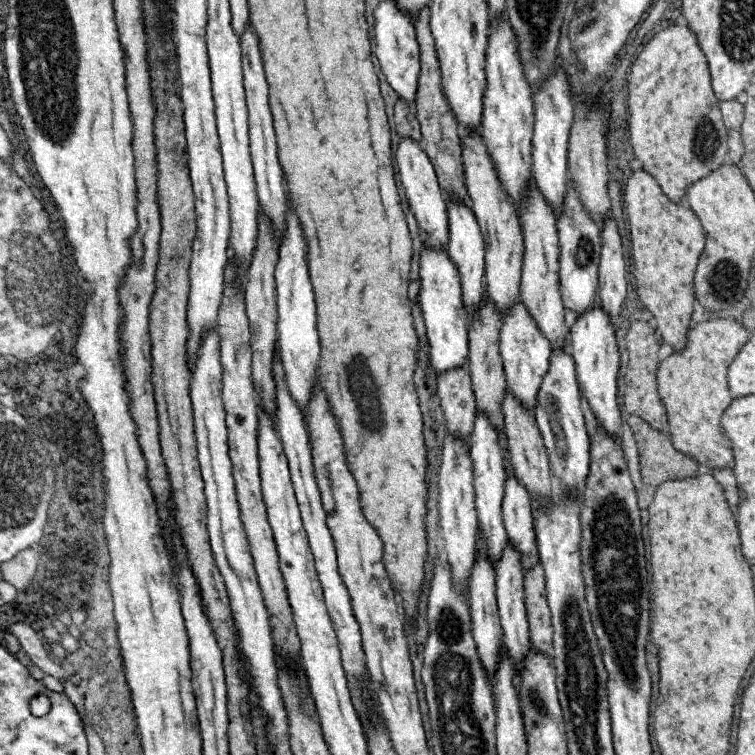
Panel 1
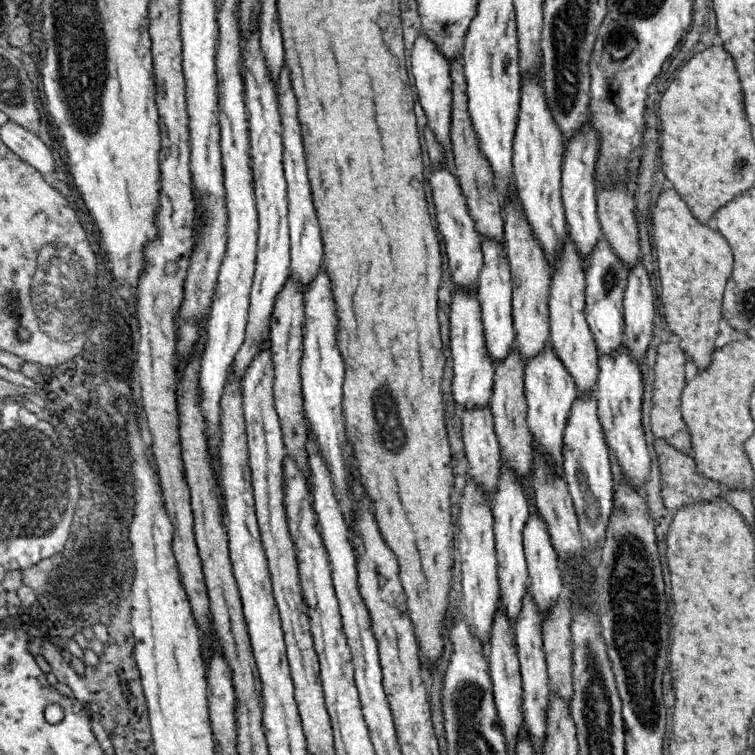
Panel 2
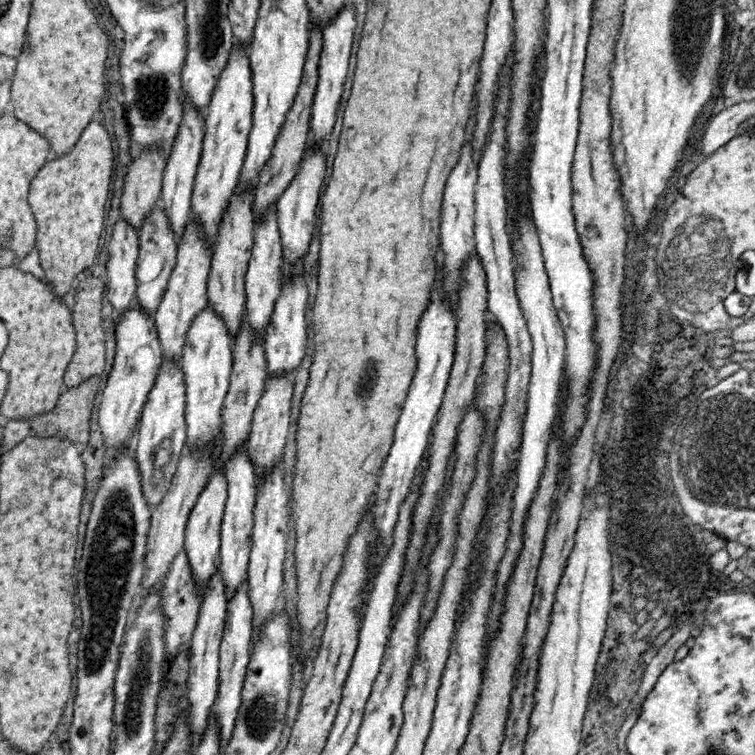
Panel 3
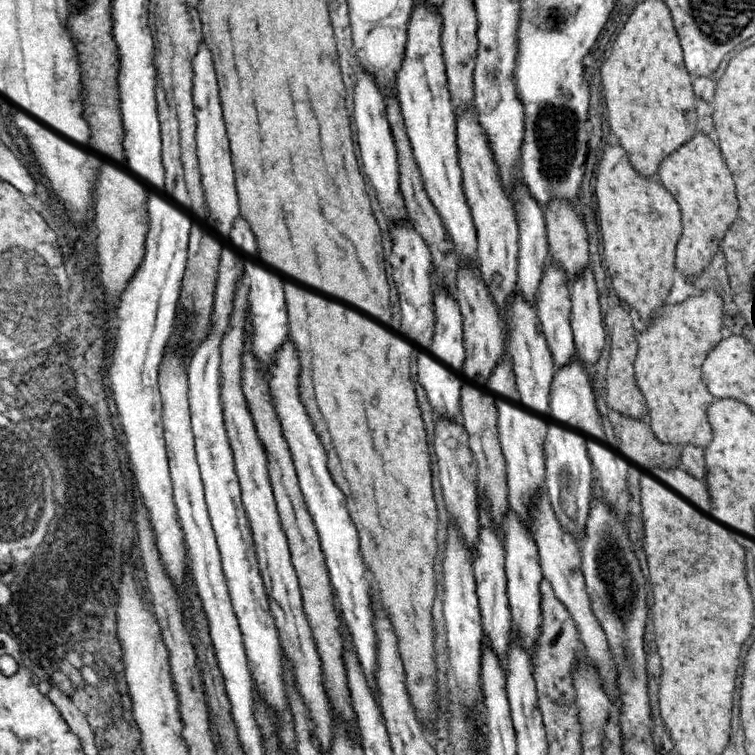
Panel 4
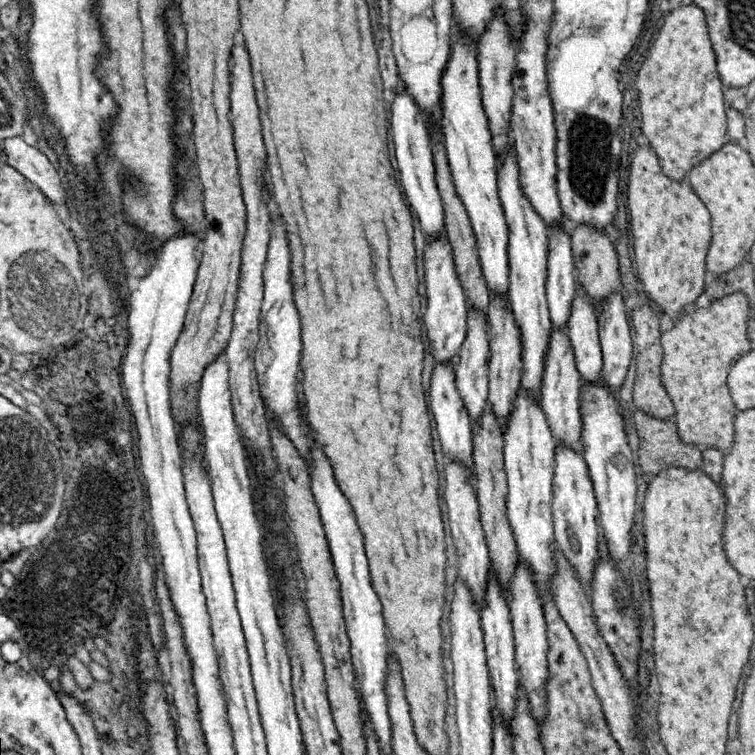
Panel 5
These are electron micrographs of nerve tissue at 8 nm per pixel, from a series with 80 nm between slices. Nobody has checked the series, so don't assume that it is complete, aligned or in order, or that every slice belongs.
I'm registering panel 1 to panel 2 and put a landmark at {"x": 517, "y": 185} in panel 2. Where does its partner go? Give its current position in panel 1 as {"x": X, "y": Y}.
{"x": 485, "y": 163}

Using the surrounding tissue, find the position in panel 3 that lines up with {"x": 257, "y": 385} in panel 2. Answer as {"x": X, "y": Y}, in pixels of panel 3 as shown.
{"x": 498, "y": 344}

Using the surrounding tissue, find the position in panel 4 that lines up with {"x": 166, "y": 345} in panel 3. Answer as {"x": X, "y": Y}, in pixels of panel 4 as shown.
{"x": 544, "y": 385}

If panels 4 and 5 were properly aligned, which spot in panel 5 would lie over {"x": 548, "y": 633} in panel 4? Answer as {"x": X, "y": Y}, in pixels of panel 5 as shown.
{"x": 551, "y": 650}

